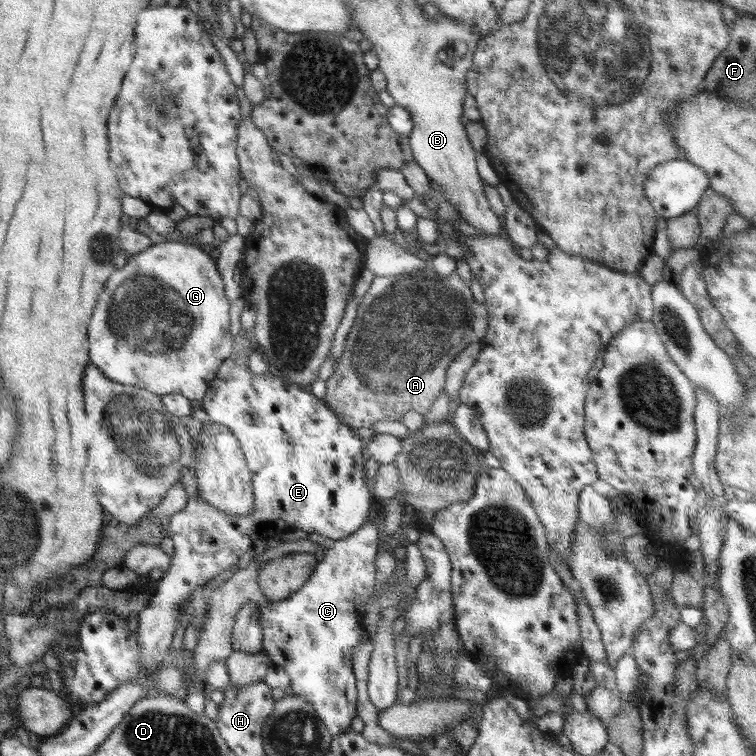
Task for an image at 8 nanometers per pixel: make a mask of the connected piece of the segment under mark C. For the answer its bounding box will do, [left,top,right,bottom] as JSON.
[259,512,380,737]

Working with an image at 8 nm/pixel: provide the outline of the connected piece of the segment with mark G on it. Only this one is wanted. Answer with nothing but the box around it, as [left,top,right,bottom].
[88,242,234,401]

